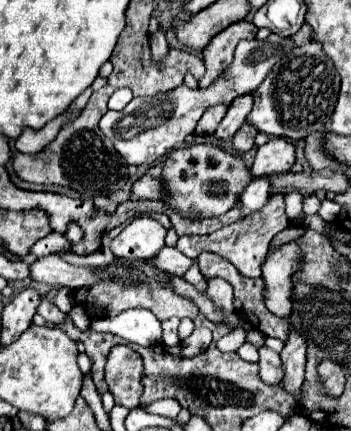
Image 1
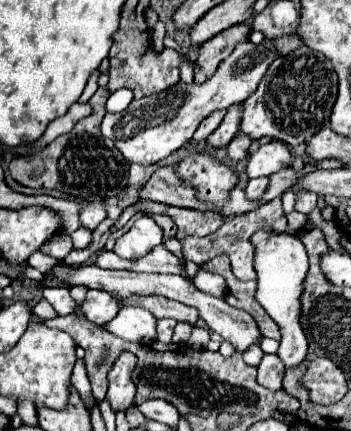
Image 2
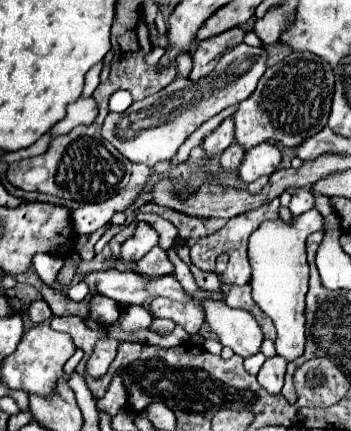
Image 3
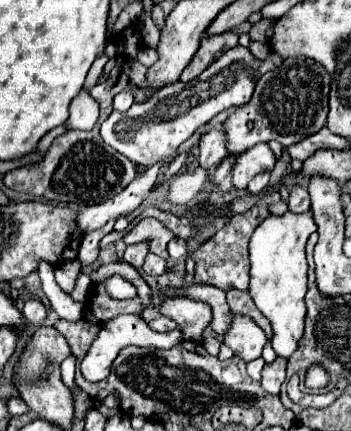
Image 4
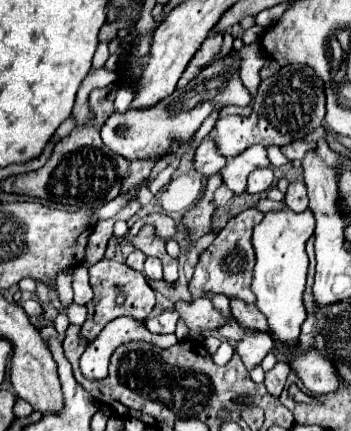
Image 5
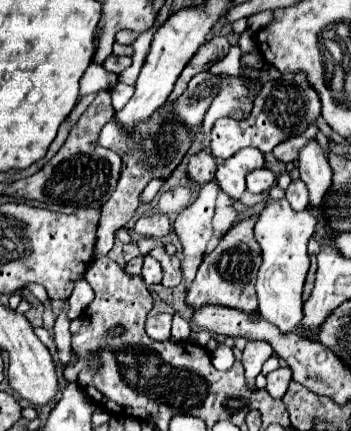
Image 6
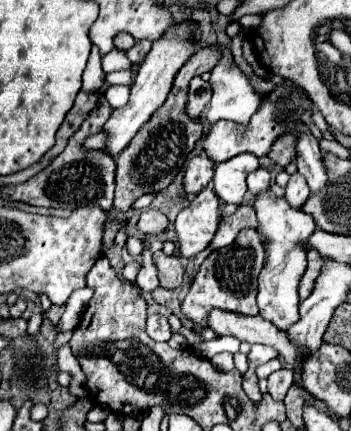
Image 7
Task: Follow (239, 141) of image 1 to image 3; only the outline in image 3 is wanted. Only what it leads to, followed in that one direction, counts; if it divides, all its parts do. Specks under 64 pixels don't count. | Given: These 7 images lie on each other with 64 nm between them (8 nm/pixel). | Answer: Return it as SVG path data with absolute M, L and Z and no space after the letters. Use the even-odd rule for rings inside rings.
M232 142L228 150L222 152L222 158L220 158L220 164L224 170L234 170L240 166L240 160L244 158L244 146L240 146L238 142Z

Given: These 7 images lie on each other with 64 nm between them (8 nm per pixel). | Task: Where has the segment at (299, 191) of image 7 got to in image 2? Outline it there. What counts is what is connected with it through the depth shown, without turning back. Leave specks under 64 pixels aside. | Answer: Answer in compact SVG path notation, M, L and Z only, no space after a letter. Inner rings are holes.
M300 192L298 200L296 200L296 210L308 214L308 212L312 212L316 208L317 200L318 197L313 192Z

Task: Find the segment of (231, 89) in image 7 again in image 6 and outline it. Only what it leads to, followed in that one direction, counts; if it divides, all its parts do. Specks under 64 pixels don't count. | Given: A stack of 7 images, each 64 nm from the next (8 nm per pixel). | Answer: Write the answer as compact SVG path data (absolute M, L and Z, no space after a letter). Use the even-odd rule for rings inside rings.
M224 76L218 96L214 98L214 102L210 104L210 108L204 116L202 132L210 134L214 122L222 116L246 118L250 108L252 108L252 100L248 98L248 90L244 88L240 76Z

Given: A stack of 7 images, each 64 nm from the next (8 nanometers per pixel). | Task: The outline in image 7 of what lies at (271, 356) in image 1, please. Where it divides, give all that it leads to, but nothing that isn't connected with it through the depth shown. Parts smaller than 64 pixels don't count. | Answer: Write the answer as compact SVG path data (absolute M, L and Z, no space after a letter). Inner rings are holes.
M278 370L278 372L272 372L268 376L268 392L274 400L284 400L288 388L294 384L294 372L292 370Z

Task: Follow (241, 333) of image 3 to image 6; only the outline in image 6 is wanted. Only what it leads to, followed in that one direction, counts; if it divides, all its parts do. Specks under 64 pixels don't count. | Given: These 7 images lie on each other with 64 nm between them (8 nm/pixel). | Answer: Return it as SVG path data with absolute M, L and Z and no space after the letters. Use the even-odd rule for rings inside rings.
M252 340L246 344L246 348L242 350L242 364L246 368L246 380L248 380L248 387L256 388L255 378L262 370L262 364L274 354L272 346L264 340Z

